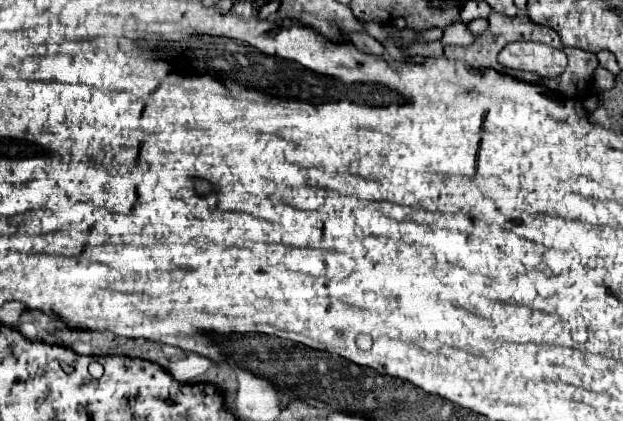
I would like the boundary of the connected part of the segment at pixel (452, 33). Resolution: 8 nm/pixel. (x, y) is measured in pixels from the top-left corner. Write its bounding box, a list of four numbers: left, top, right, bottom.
[441,21,475,45]

